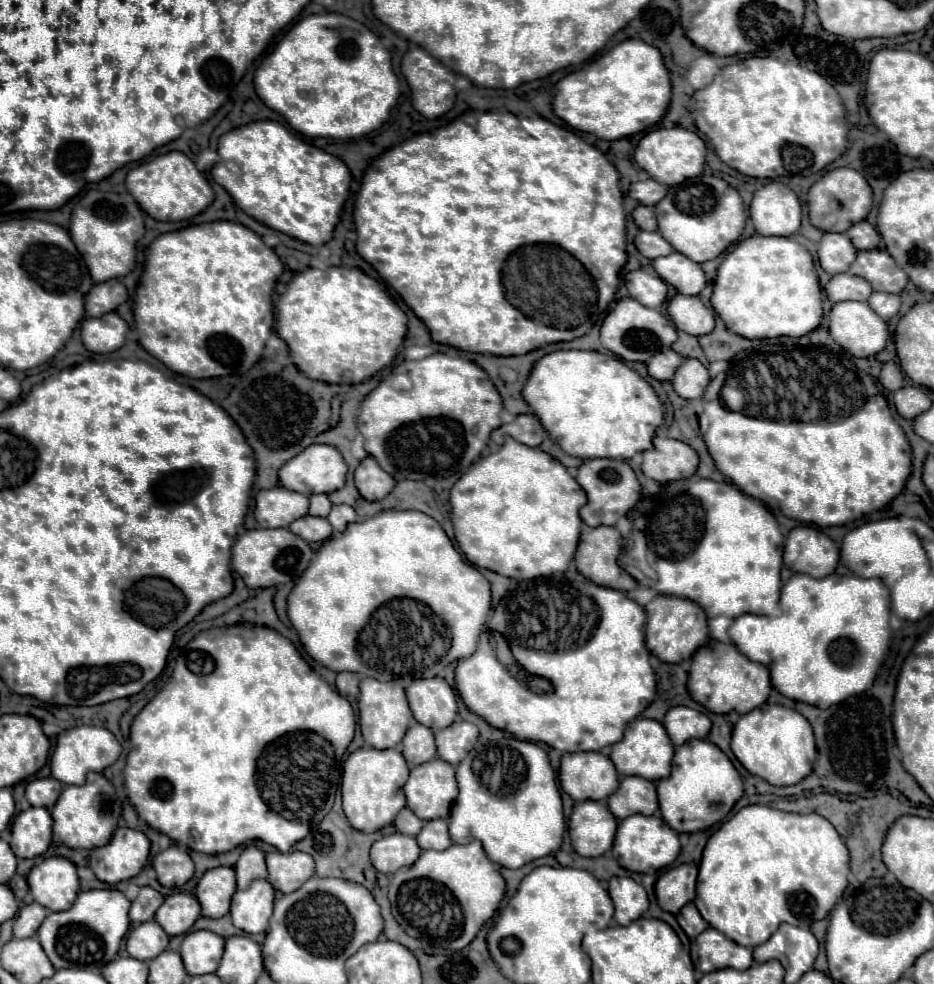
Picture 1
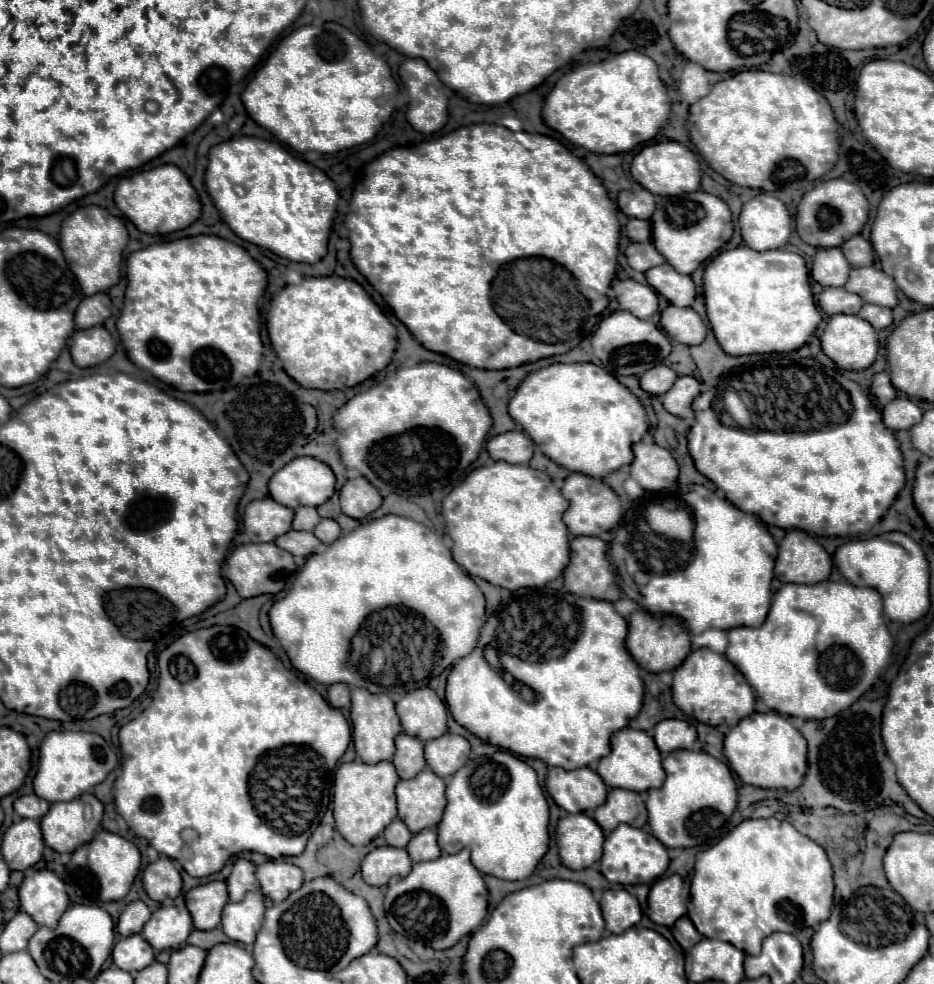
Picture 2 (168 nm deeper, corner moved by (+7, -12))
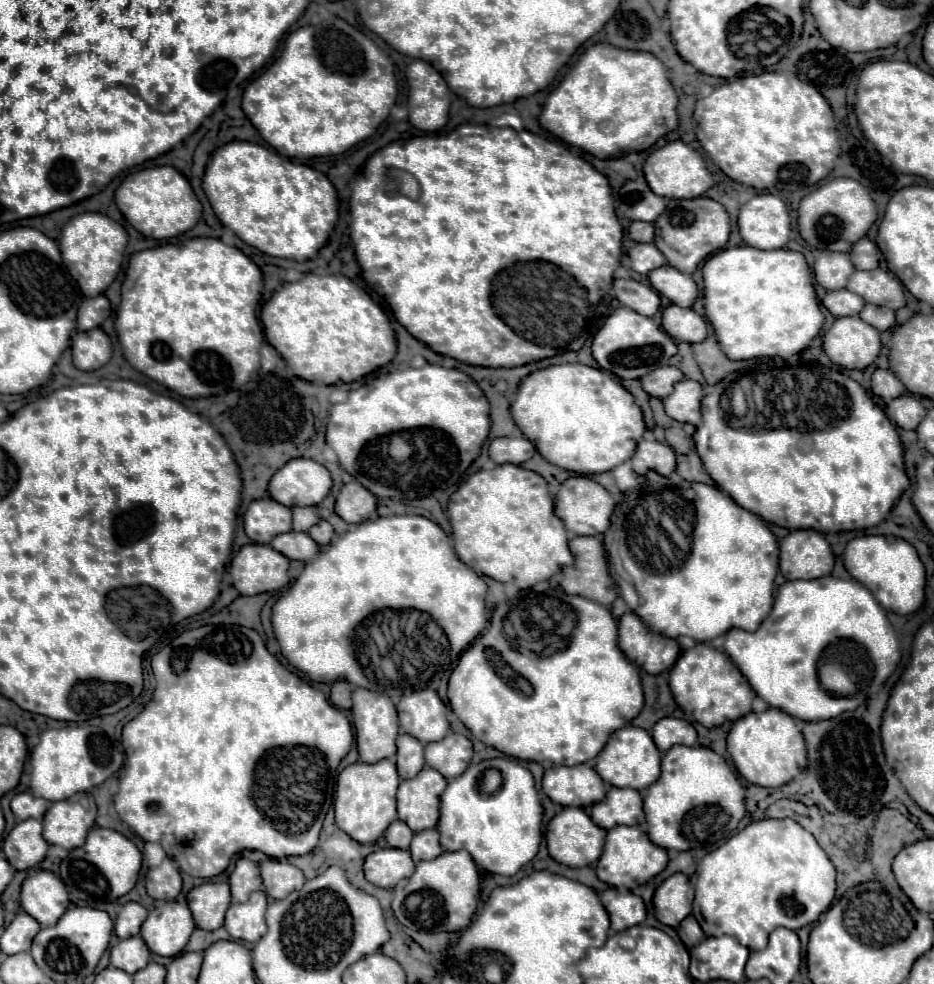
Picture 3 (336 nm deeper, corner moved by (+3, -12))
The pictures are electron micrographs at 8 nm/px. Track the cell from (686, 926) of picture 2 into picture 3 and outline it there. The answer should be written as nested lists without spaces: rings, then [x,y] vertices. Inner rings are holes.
[[[689,915],[680,923],[677,927],[677,933],[680,940],[687,948],[694,947],[706,937],[706,935],[702,933],[698,921],[696,921],[692,915]]]

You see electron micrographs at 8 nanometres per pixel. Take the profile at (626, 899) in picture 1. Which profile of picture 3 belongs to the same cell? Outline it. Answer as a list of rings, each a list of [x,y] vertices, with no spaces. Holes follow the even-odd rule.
[[[606,889],[600,901],[608,911],[612,931],[624,931],[646,919],[644,901],[632,893],[618,893],[616,889]]]

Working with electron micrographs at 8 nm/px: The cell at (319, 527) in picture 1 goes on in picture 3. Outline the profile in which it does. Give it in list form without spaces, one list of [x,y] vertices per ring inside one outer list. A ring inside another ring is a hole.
[[[296,531],[274,537],[270,541],[270,547],[286,555],[290,561],[310,561],[318,553],[318,545],[308,533],[296,533]]]

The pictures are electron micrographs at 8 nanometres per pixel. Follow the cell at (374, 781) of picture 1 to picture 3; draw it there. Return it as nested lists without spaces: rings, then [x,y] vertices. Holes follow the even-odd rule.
[[[382,759],[378,763],[352,763],[344,767],[338,775],[336,787],[336,823],[338,827],[350,835],[354,841],[362,845],[374,845],[376,839],[386,831],[386,827],[396,819],[396,789],[398,789],[398,773],[392,759]]]

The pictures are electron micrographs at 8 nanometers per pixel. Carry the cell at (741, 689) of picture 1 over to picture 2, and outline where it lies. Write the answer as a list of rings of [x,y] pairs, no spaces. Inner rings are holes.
[[[696,649],[684,659],[684,663],[674,671],[672,695],[674,703],[688,717],[694,717],[700,723],[712,727],[720,723],[734,727],[740,719],[754,713],[756,705],[754,689],[746,683],[746,677],[724,655],[714,653],[712,649]]]

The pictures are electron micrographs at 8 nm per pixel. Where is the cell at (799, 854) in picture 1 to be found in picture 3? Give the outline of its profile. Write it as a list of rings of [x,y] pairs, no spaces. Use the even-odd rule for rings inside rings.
[[[764,819],[750,823],[734,837],[730,837],[722,847],[708,853],[700,861],[696,873],[698,881],[692,883],[694,901],[690,915],[698,919],[707,937],[730,935],[748,949],[764,949],[768,935],[776,927],[796,931],[808,923],[818,921],[818,917],[830,907],[836,891],[834,865],[816,843],[814,835],[802,829],[794,819]]]

